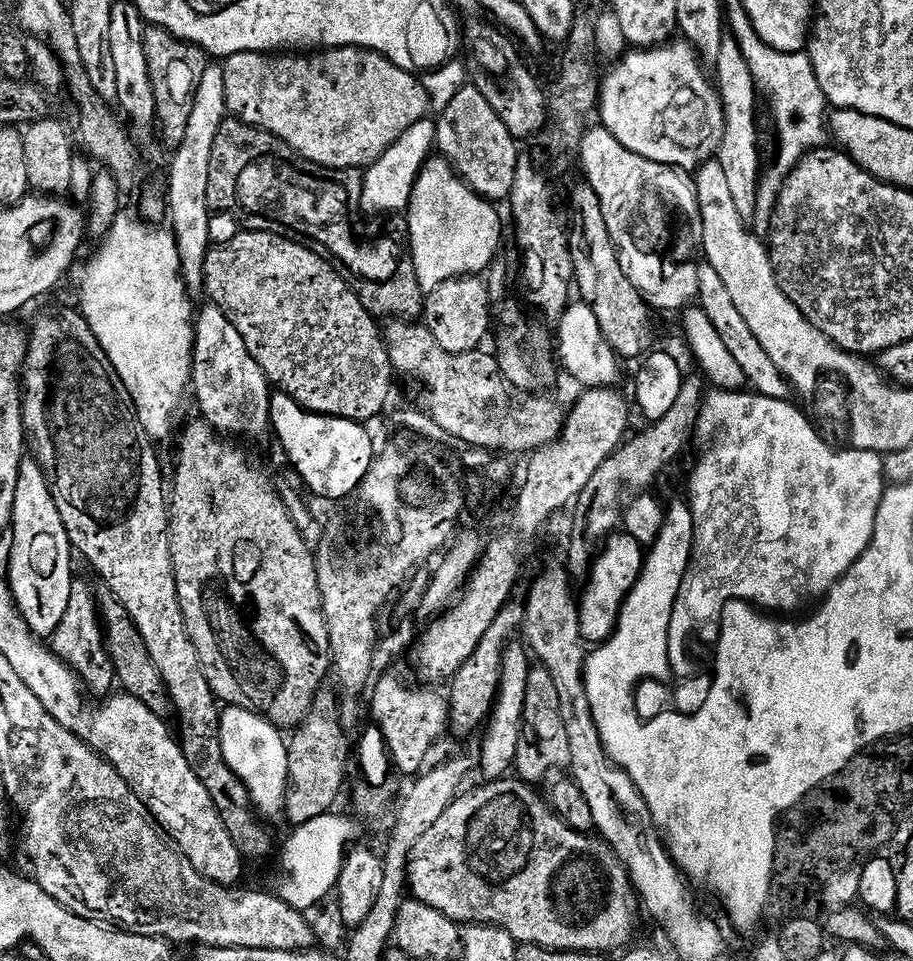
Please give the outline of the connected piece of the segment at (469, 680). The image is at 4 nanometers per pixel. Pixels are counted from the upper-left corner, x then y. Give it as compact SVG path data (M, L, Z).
M515 600L509 601L495 616L490 624L490 629L486 630L486 634L478 644L478 648L474 650L474 654L470 656L462 664L458 674L452 676L448 687L446 697L449 708L449 729L458 736L466 736L472 733L480 723L485 723L491 710L495 705L496 695L499 692L501 680L501 662L504 647L511 641L511 636L524 623L524 607Z

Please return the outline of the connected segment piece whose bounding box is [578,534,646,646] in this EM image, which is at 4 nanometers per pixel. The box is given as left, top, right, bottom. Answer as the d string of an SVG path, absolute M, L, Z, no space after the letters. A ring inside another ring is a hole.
M613 534L604 541L596 561L586 577L588 585L584 588L584 597L578 600L580 610L580 635L589 645L604 643L612 637L624 599L638 582L640 572L644 569L646 552L636 539L627 534Z

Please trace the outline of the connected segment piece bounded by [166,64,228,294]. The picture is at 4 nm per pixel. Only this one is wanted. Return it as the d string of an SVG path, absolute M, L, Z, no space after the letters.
M223 65L210 66L201 71L192 99L190 119L185 137L175 147L176 152L168 174L166 208L170 230L177 242L182 278L189 293L201 293L204 287L205 256L211 248L209 220L212 215L208 206L210 156L213 154L214 138L221 128L221 122L228 114L225 106L225 74Z

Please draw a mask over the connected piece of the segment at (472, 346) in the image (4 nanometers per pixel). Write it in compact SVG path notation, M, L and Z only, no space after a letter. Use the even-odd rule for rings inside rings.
M479 275L442 282L442 286L427 293L422 323L434 334L434 342L438 342L442 350L450 354L477 351L488 336L488 327L494 324L494 305L488 296L487 283Z

